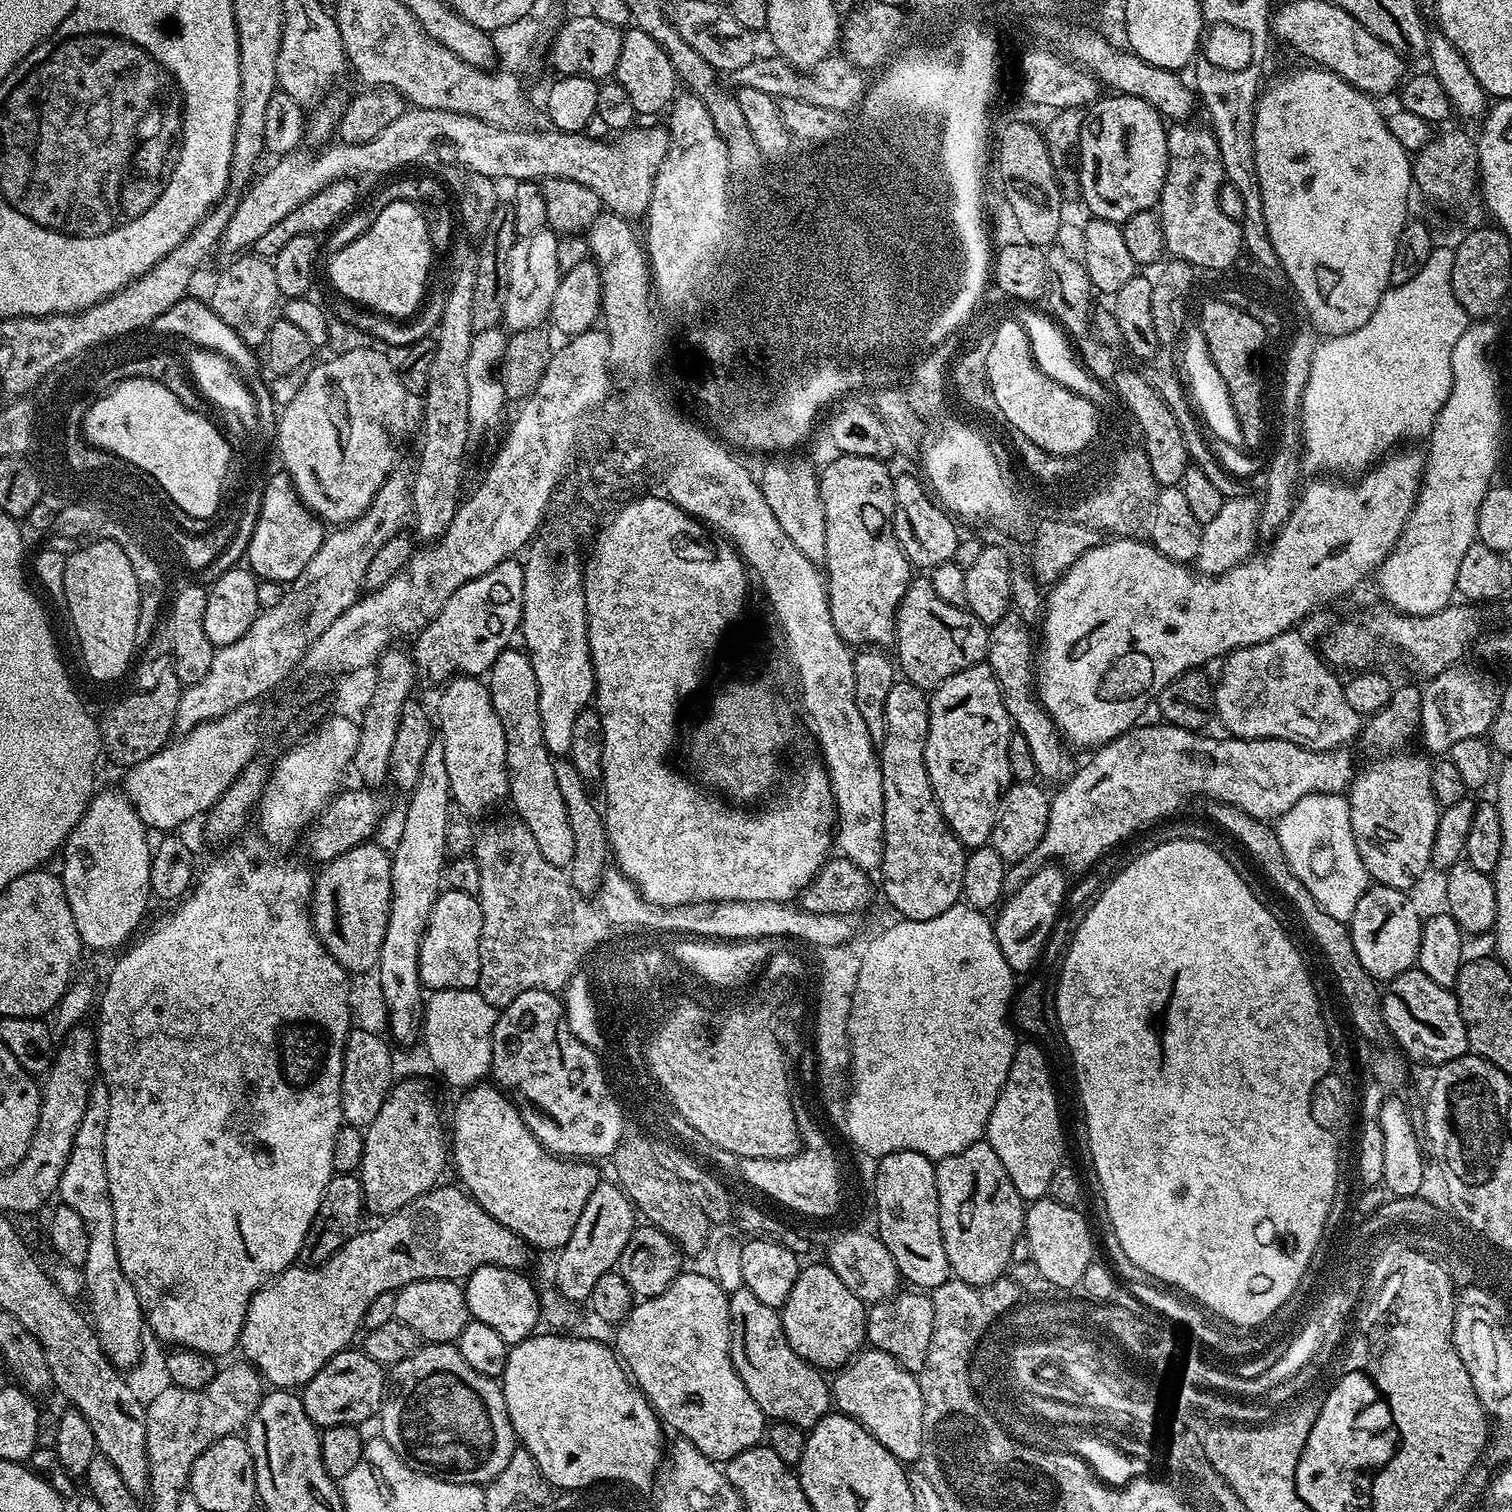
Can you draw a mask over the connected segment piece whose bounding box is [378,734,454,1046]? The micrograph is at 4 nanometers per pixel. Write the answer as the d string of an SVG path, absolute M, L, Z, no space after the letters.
M433 735L426 755L422 758L418 782L410 790L409 796L412 797L404 808L406 826L402 830L402 842L398 842L398 850L391 853L392 901L378 965L387 1008L387 1031L392 1032L400 1046L415 1045L422 1036L426 992L420 982L420 941L428 929L434 902L442 891L448 852L448 809L453 807L454 801L441 735Z

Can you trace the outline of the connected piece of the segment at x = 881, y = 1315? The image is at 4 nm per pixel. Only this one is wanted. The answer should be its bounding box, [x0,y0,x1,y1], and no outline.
[864,1290,934,1374]

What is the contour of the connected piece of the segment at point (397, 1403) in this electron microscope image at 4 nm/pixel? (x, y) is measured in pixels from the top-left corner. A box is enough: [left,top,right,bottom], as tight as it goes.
[378,1343,518,1486]

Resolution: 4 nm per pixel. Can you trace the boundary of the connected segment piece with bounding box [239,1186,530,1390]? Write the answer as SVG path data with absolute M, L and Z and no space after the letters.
M445 1186L434 1187L426 1194L414 1198L414 1202L402 1206L402 1210L398 1210L393 1216L383 1217L383 1219L377 1223L380 1224L377 1228L372 1228L369 1232L367 1232L367 1230L357 1232L355 1236L349 1238L346 1242L346 1246L342 1246L338 1249L325 1264L319 1266L303 1266L304 1268L299 1268L299 1266L285 1268L279 1276L265 1284L263 1288L257 1290L248 1307L248 1313L244 1319L244 1330L240 1335L239 1347L241 1349L244 1348L243 1359L251 1364L269 1385L275 1386L280 1390L296 1390L307 1384L310 1378L314 1378L314 1374L318 1374L318 1370L322 1370L322 1366L326 1366L326 1362L330 1362L330 1358L334 1358L334 1354L345 1351L345 1349L351 1345L348 1343L355 1338L356 1331L361 1331L364 1322L364 1314L367 1312L368 1307L374 1302L374 1298L378 1298L387 1292L395 1293L397 1290L404 1288L415 1280L454 1280L460 1282L471 1276L474 1270L478 1270L487 1264L493 1264L499 1268L527 1269L528 1252L530 1253L530 1245L527 1240L520 1237L514 1230L510 1230L506 1226L499 1224L482 1205L476 1203L476 1201L468 1195L463 1187L444 1187Z

